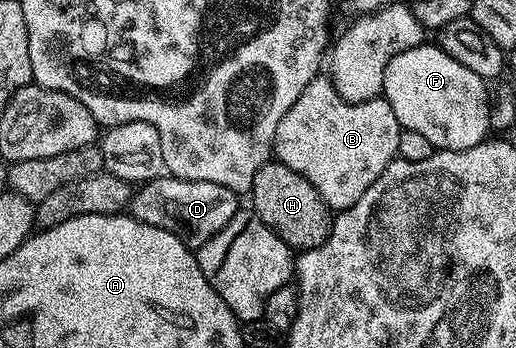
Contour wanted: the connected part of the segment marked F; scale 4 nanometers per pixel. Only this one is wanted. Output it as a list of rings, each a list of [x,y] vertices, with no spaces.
[[[424,43],[401,51],[391,58],[389,67],[385,67],[382,96],[389,103],[389,107],[393,107],[393,115],[399,120],[402,128],[425,135],[425,139],[429,139],[429,143],[433,143],[436,150],[461,151],[477,147],[488,140],[491,129],[491,105],[489,93],[487,97],[487,85],[488,82],[473,71],[469,71],[469,67],[461,67],[457,59],[445,55],[445,51],[440,49],[438,44]]]

